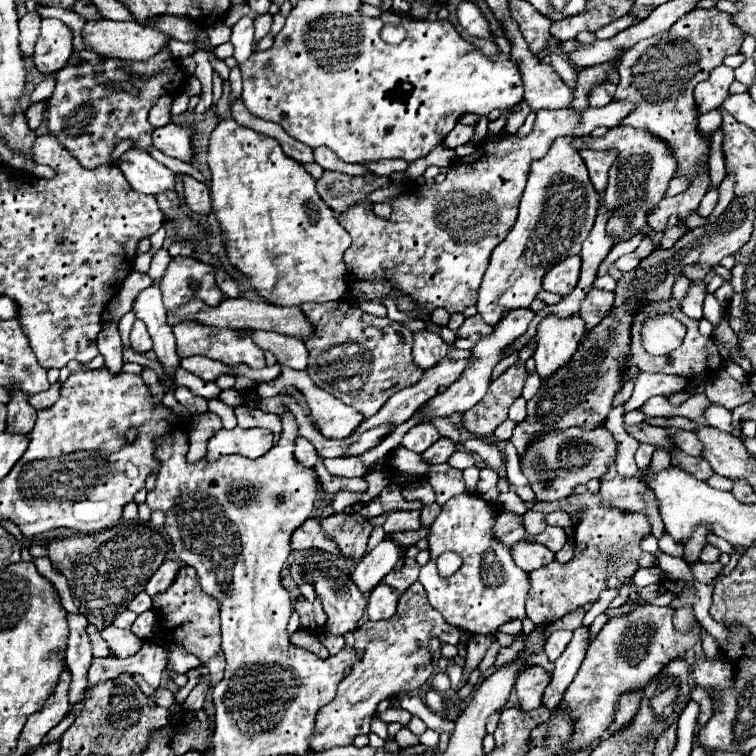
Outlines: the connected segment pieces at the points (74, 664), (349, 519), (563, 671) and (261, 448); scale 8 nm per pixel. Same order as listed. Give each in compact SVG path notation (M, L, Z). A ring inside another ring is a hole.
M68 614L68 624L70 624L70 638L66 650L66 668L72 672L72 686L68 694L70 694L70 702L76 704L86 688L86 672L92 662L92 650L90 650L90 640L84 632L88 624L86 616Z
M338 512L322 518L320 526L322 526L322 532L338 544L340 554L346 560L358 562L366 554L370 532L376 526L382 526L388 516L390 512L384 512L380 516L362 516L358 512L352 512L352 514Z
M578 626L574 630L570 644L562 652L562 656L554 662L556 668L554 668L552 680L544 692L544 698L542 698L542 702L548 710L552 710L560 702L564 688L568 688L568 684L572 682L572 676L576 676L576 672L578 672L578 668L584 660L584 654L586 654L586 646L588 646L588 634L590 634L588 630L590 630L588 626Z
M220 428L210 440L208 440L208 462L214 462L216 458L224 454L240 454L246 458L258 458L272 446L272 432L266 428Z

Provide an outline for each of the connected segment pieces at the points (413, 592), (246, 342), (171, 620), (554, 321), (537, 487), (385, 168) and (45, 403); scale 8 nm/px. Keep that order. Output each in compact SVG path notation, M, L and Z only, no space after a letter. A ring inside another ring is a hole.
M414 582L398 602L396 616L388 620L366 620L354 630L356 638L356 664L352 672L340 682L336 698L320 708L316 714L316 732L310 740L312 750L330 750L336 746L348 746L352 738L370 732L372 716L382 700L396 696L398 692L410 692L420 688L432 676L432 654L428 652L428 640L436 636L444 644L458 644L460 630L452 628L440 612L436 612L426 598L420 582Z
M184 320L180 324L174 324L172 332L176 336L176 351L181 359L200 354L200 356L206 356L212 360L220 360L226 365L243 363L253 369L261 369L266 366L265 352L262 348L256 348L256 342L252 340L252 330L212 328L206 324L196 324L196 320Z
M182 566L176 574L176 580L160 592L160 596L154 596L152 612L156 612L158 618L158 638L162 644L170 640L172 646L178 646L190 654L194 654L200 662L204 672L210 674L210 686L216 686L224 676L224 652L220 648L220 618L218 618L218 602L202 592L196 570L190 566Z
M552 314L544 316L538 324L538 346L534 354L540 378L550 376L572 358L584 332L584 320L578 314L568 318L556 318Z
M566 428L564 432L552 432L552 436L540 436L540 440L520 456L520 468L528 478L536 500L562 500L574 494L578 484L602 480L610 464L616 462L616 456L618 444L606 428Z
M380 160L380 162L366 164L366 168L378 176L390 176L392 172L406 172L408 166L410 166L410 162L406 162L406 160Z
M60 382L52 384L52 386L50 386L48 390L44 390L44 392L38 392L36 396L30 396L30 404L32 404L36 410L48 408L48 406L52 406L52 404L58 400L58 394L60 394Z

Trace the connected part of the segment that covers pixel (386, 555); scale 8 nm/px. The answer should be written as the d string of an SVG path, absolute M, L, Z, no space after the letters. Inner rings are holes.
M384 538L374 550L364 556L364 560L358 562L356 570L352 572L352 580L356 582L356 586L368 594L394 568L400 552L402 548L392 538Z

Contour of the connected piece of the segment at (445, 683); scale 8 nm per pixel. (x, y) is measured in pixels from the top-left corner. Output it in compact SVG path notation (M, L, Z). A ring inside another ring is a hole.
M436 674L436 676L432 678L432 682L430 682L430 690L440 692L440 694L444 694L448 688L450 688L450 680L448 680L446 674Z

